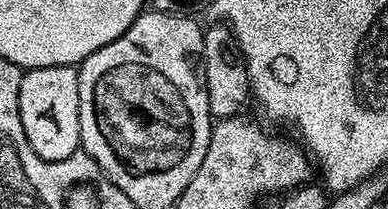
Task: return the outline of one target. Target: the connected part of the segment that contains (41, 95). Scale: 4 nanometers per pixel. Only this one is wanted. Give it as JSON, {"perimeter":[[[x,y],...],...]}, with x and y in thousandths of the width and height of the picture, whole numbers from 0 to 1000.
{"perimeter":[[[90,321],[67,335],[49,407],[49,560],[80,713],[111,770],[162,770],[209,703],[204,617],[204,368],[198,321]]]}

